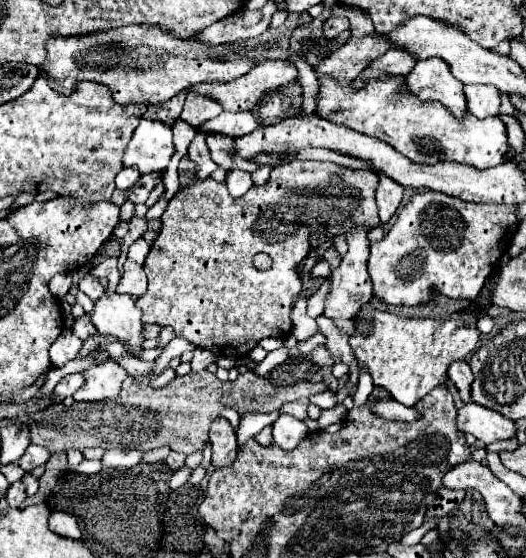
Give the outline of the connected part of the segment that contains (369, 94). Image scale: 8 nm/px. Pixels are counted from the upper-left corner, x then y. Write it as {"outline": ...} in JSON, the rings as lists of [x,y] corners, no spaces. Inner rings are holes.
{"outline":[[[321,75],[317,77],[317,81],[319,117],[377,137],[415,163],[433,165],[439,161],[455,161],[471,165],[475,169],[489,169],[507,161],[507,129],[499,117],[477,119],[473,115],[467,115],[465,121],[459,123],[439,101],[421,101],[417,95],[413,95],[407,89],[403,75],[363,79],[363,87],[357,87],[355,79],[339,83],[331,75]]]}

